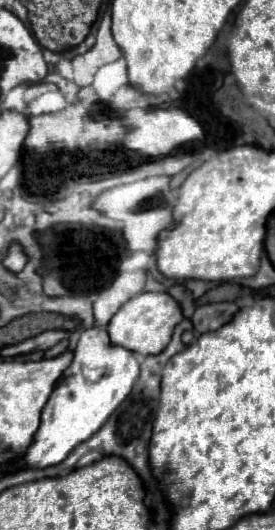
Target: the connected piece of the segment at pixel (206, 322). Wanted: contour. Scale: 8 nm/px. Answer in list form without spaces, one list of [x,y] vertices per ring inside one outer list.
[[[221,302],[221,304],[203,304],[195,308],[195,314],[191,316],[195,332],[203,334],[209,330],[221,328],[235,312],[239,310],[237,304],[233,302]]]

